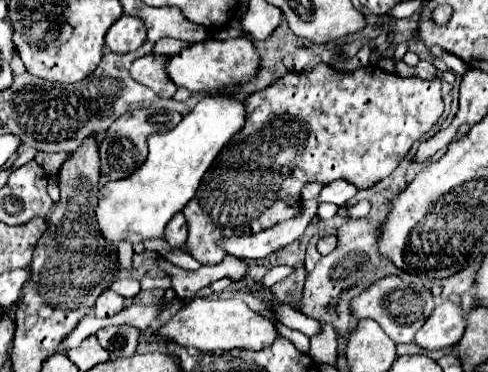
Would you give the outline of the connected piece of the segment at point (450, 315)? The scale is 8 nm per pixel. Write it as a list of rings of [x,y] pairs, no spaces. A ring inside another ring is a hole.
[[[452,301],[438,303],[432,315],[426,319],[424,327],[416,333],[414,343],[424,351],[438,351],[452,347],[460,341],[464,333],[464,315],[460,305]]]

